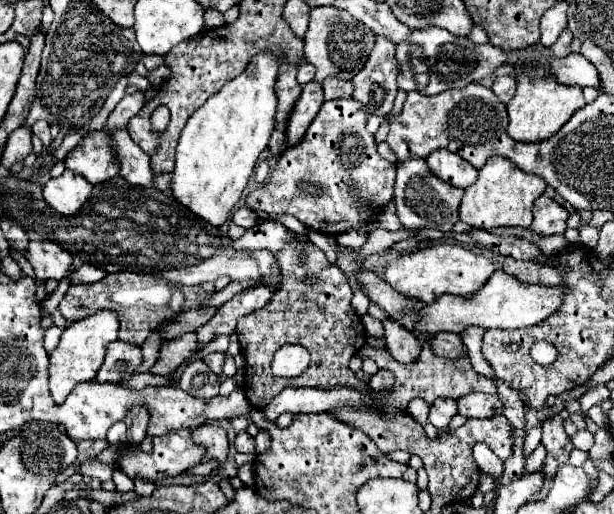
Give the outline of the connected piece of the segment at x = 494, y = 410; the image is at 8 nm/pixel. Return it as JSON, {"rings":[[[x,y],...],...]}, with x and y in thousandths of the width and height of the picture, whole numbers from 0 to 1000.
{"rings":[[[762,767],[759,774],[746,774],[746,802],[759,813],[801,813],[818,805],[821,786],[811,770],[798,767]]]}

